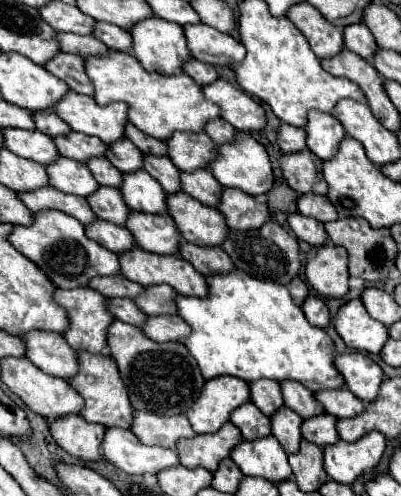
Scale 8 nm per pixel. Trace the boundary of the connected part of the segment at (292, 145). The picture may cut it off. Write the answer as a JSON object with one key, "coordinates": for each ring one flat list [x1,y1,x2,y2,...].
{"coordinates":[[281,123,277,129,277,145,283,153,295,153,305,149,305,131,301,127,293,127,287,123]]}

